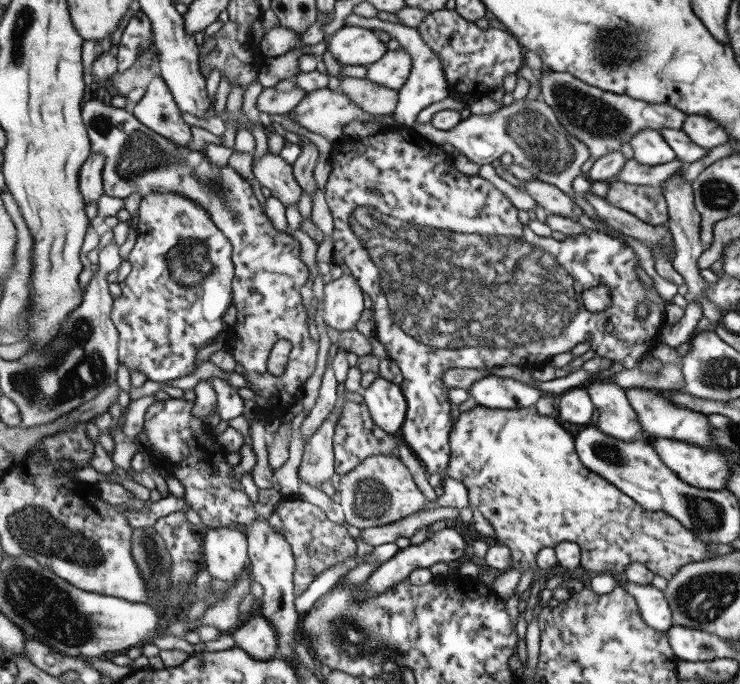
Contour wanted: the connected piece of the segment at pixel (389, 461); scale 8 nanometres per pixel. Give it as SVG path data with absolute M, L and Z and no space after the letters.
M370 456L354 470L340 477L340 504L345 521L356 528L365 529L396 522L422 510L427 504L408 467L397 457Z

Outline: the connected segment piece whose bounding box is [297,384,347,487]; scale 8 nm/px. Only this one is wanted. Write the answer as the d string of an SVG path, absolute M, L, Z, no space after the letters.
M338 384L338 397L334 410L323 422L323 425L310 437L304 446L304 456L297 474L310 486L320 487L323 482L329 482L335 472L335 455L333 452L334 427L341 415L343 396L346 393L344 384Z

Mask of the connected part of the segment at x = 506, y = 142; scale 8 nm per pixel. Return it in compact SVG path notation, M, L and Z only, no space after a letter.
M542 98L535 100L519 99L510 106L500 106L498 112L492 114L471 114L462 119L450 130L438 130L432 123L414 124L414 130L426 141L440 146L448 142L460 150L464 156L482 164L492 164L502 154L510 152L513 161L522 168L528 168L537 179L557 186L574 201L573 181L581 174L582 164L591 156L588 147L580 139L574 140L557 119L554 110L545 104Z

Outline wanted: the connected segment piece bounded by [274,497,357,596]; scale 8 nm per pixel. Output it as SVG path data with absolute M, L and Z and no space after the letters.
M297 497L288 501L280 500L275 506L274 512L280 516L283 535L293 550L295 596L302 595L316 576L338 563L344 563L350 556L356 555L356 539L348 534L344 525L338 525L328 520L324 511L318 506Z

